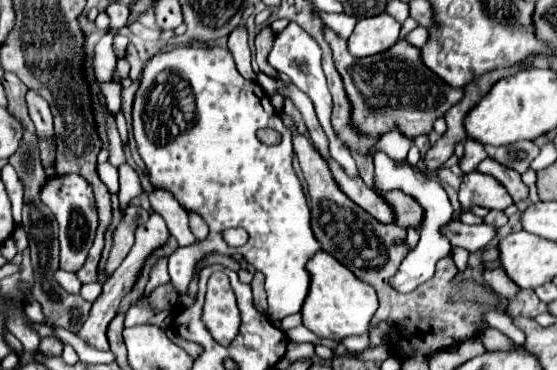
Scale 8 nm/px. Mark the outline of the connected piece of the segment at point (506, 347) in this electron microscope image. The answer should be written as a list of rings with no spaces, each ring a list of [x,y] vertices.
[[[488,328],[480,335],[480,339],[487,351],[510,351],[515,349],[512,340],[494,328]]]

